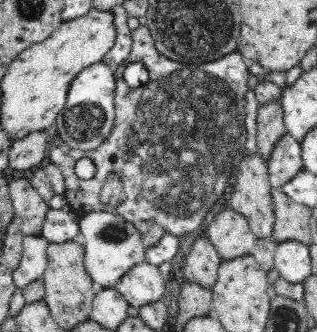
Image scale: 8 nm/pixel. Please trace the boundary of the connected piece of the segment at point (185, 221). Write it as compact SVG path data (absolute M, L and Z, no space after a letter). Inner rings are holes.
M140 25L130 34L132 50L128 58L114 69L116 123L112 126L110 136L98 148L81 151L68 146L59 136L53 134L48 144L47 156L61 170L66 186L64 195L78 218L90 212L104 211L120 214L132 224L154 219L166 233L185 235L202 226L208 214L212 214L212 210L220 210L220 206L227 206L224 192L228 190L228 182L232 180L232 158L238 154L238 150L244 148L246 142L244 98L249 89L250 63L243 58L240 51L232 51L222 58L212 59L212 62L179 63L160 54L146 25ZM131 62L142 62L149 74L148 82L137 88L130 87L122 76L123 70ZM82 156L90 158L96 167L94 176L88 180L79 178L74 173L74 164ZM108 173L120 175L124 185L122 190L126 198L116 205L110 204L108 200L106 204L100 202L100 192Z

